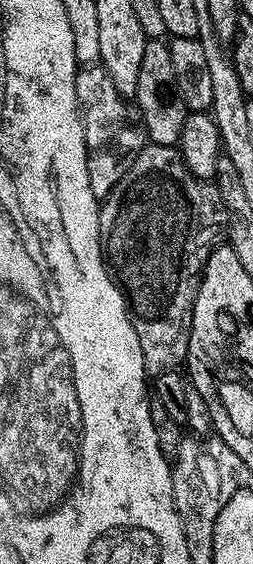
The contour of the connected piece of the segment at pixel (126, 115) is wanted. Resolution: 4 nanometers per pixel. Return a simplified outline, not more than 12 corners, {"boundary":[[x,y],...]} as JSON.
{"boundary":[[102,64],[75,75],[89,188],[100,200],[145,145]]}

